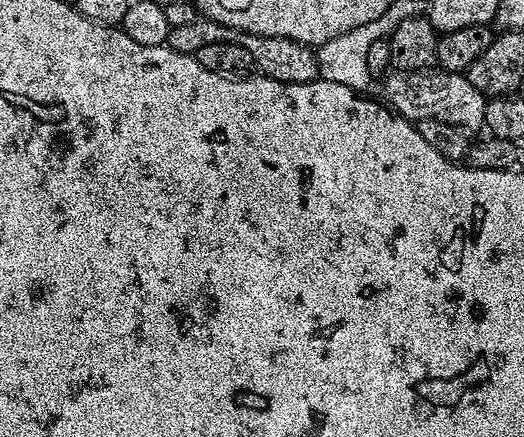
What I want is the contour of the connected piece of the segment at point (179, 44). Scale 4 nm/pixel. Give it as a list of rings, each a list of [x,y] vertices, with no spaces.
[[[204,17],[190,21],[187,25],[171,27],[167,46],[184,55],[196,55],[199,49],[203,49],[203,45],[215,45],[215,41],[231,41],[243,45],[243,49],[247,49],[247,53],[251,53],[256,70],[260,74],[266,75],[268,79],[284,83],[310,83],[312,79],[318,78],[317,56],[304,43],[296,43],[287,37],[252,35]]]

